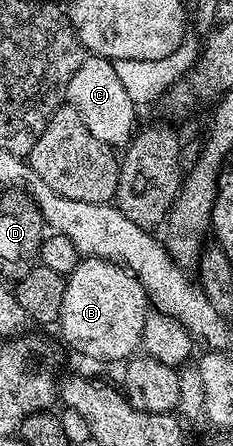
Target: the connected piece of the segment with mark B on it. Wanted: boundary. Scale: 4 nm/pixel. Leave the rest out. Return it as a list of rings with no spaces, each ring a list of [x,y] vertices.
[[[93,257],[79,258],[76,269],[65,278],[60,326],[67,345],[102,363],[129,360],[141,348],[148,314],[148,296],[139,279],[121,263]]]

